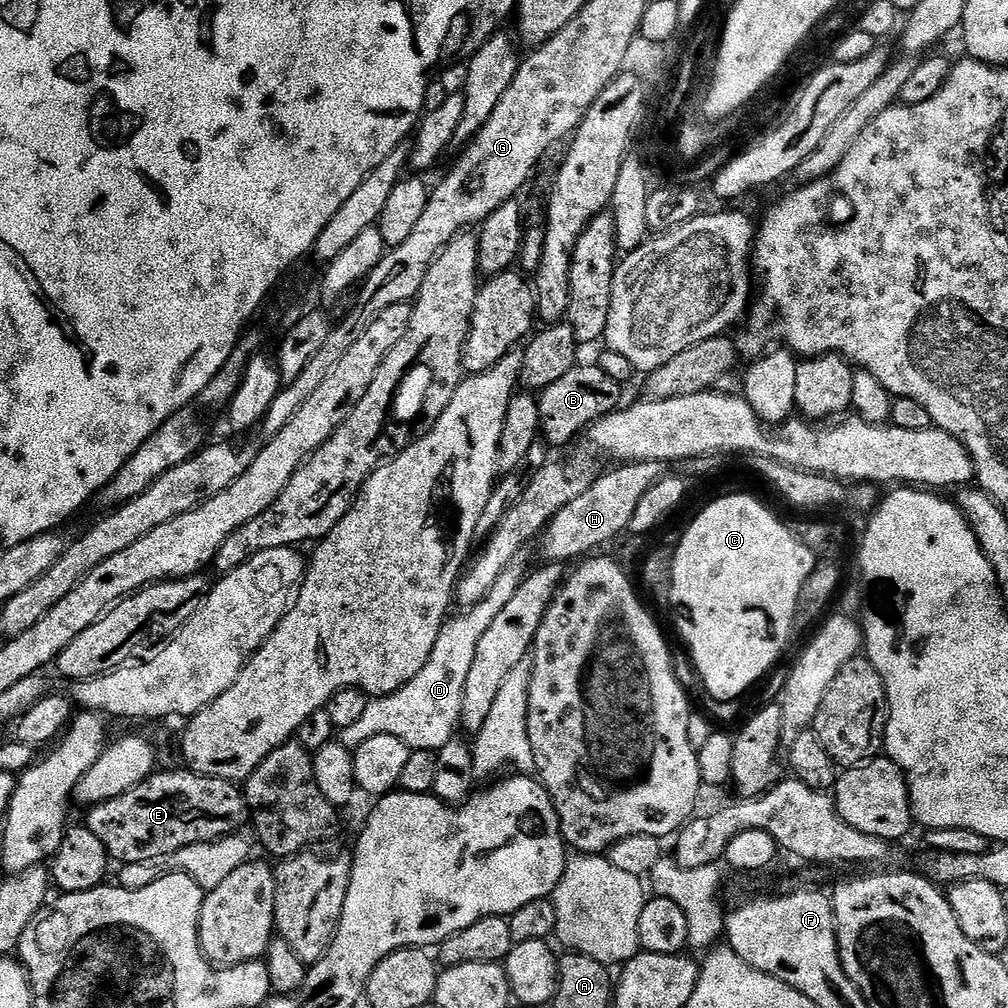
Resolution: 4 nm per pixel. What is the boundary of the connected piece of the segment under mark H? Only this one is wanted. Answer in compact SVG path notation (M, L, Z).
M658 460L624 462L612 467L616 468L602 473L600 477L597 475L592 481L590 490L578 494L574 502L562 506L562 510L554 514L554 518L544 529L542 539L539 541L540 548L544 551L545 561L579 561L603 549L600 547L610 543L619 532L627 533L631 529L634 510L642 494L646 494L646 490L650 490L650 486L654 486L654 482L658 482L666 472L665 465Z

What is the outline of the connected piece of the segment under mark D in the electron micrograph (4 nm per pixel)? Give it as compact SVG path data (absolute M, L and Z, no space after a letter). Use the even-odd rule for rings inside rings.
M521 554L512 559L510 566L506 566L506 570L502 570L502 575L495 580L490 594L486 594L486 598L482 602L478 602L473 608L463 609L459 613L461 616L453 615L445 620L442 630L438 634L438 642L434 642L434 650L430 650L430 658L426 661L426 666L422 666L422 671L415 678L410 678L410 682L406 682L406 686L402 686L402 690L389 696L377 696L369 699L366 711L359 716L358 722L339 729L338 743L354 750L358 746L362 746L362 742L366 742L366 738L374 738L374 734L394 734L394 738L402 738L402 742L406 742L406 746L414 752L426 750L436 753L442 746L446 746L446 742L450 742L461 727L460 715L462 714L462 698L466 690L466 677L471 664L474 663L478 642L482 638L482 634L486 634L486 629L493 624L494 617L510 603L510 598L514 598L518 586L522 586L524 577L530 571L526 557L527 555Z

